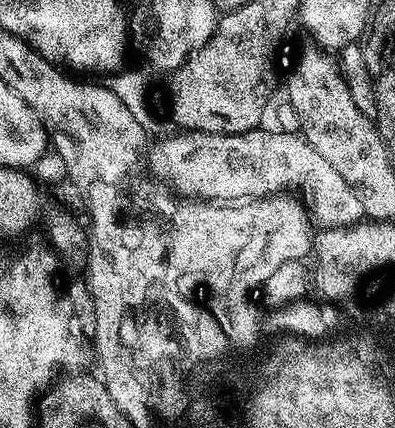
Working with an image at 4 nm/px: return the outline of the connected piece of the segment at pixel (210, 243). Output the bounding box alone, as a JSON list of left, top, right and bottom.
[146,186,312,347]

